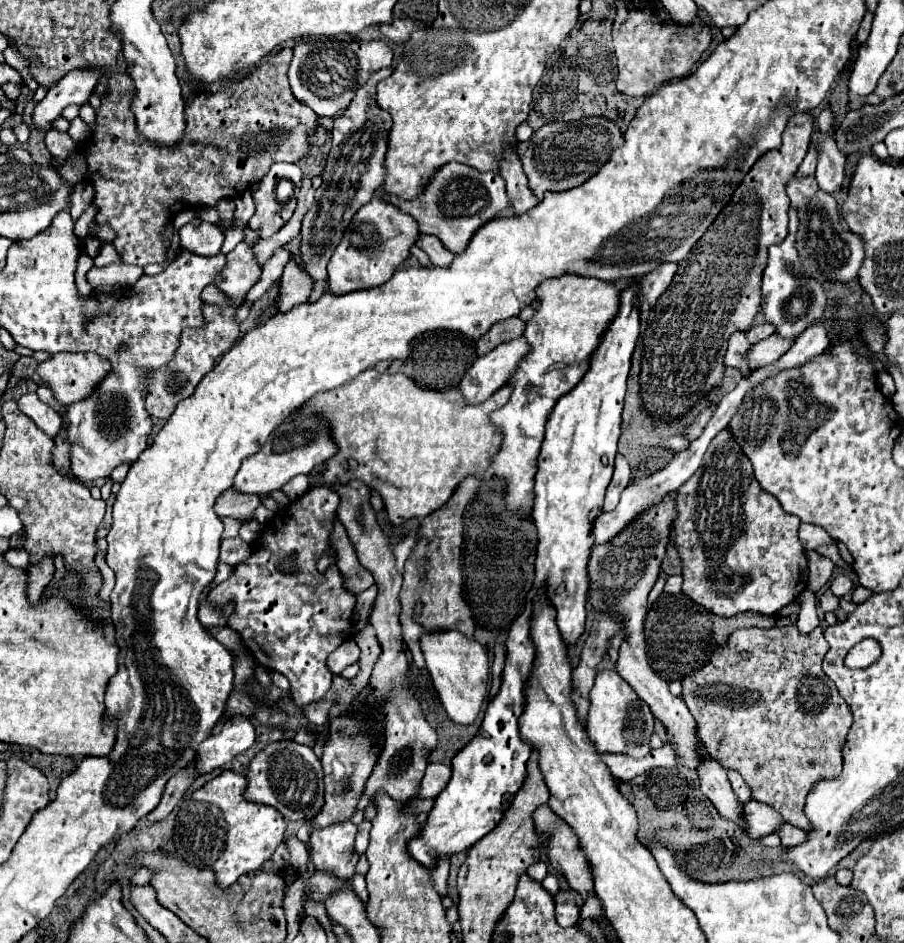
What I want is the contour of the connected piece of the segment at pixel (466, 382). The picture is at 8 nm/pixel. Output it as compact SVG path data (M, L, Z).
M517 338L481 356L459 382L459 392L463 394L465 404L481 404L499 390L513 372L513 366L523 358L525 350L529 350L525 338Z

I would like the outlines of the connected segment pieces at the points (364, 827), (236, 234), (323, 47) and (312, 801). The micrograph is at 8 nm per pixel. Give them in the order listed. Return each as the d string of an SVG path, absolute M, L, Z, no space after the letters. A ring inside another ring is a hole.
M365 820L361 826L359 826L359 832L357 832L357 854L365 854L367 850L367 844L369 844L369 830L371 830L371 822Z
M237 220L233 222L233 228L229 228L227 232L225 232L225 242L223 242L223 246L221 246L221 252L223 254L229 254L241 240L243 240L243 228L245 226L241 226Z
M383 40L371 42L315 42L315 44L297 44L293 48L289 82L293 96L307 104L321 118L333 118L337 112L349 108L355 92L381 68L393 64L393 52Z
M279 740L267 744L247 768L247 788L243 792L247 802L273 806L287 820L305 820L323 806L323 772L321 762L309 746L293 740ZM291 764L291 768L289 768Z

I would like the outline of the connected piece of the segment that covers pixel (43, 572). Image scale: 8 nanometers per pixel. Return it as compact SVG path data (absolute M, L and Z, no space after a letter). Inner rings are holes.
M43 560L37 566L29 566L27 568L27 600L31 606L35 606L45 590L45 586L51 582L53 578L53 562L51 560Z

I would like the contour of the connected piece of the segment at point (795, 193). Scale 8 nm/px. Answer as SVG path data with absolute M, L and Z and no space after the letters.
M793 174L793 178L787 182L787 196L789 196L795 212L807 208L807 204L811 202L813 196L817 196L817 192L819 192L819 186L815 182L815 176Z

